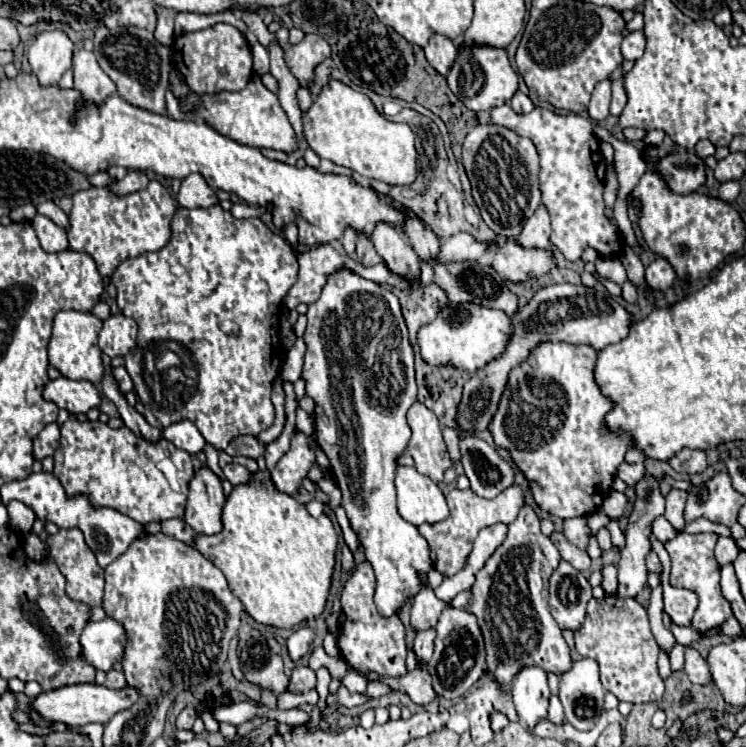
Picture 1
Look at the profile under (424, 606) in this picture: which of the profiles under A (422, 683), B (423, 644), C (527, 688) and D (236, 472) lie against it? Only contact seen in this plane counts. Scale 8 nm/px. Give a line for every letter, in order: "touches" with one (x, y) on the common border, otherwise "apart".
A: apart
B: touches (426, 630)
C: apart
D: apart

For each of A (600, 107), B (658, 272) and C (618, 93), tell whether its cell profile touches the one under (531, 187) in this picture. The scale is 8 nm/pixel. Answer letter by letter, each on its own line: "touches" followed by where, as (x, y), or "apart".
A: apart
B: apart
C: apart

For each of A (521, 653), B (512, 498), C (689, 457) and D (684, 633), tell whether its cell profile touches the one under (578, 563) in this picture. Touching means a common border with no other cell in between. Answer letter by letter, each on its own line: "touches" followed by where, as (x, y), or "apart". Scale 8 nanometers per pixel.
A: touches (556, 547)
B: apart
C: apart
D: apart

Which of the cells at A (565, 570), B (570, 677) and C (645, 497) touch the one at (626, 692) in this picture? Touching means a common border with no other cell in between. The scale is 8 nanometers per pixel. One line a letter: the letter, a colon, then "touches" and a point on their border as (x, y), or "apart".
A: touches (585, 616)
B: touches (598, 671)
C: touches (624, 597)

